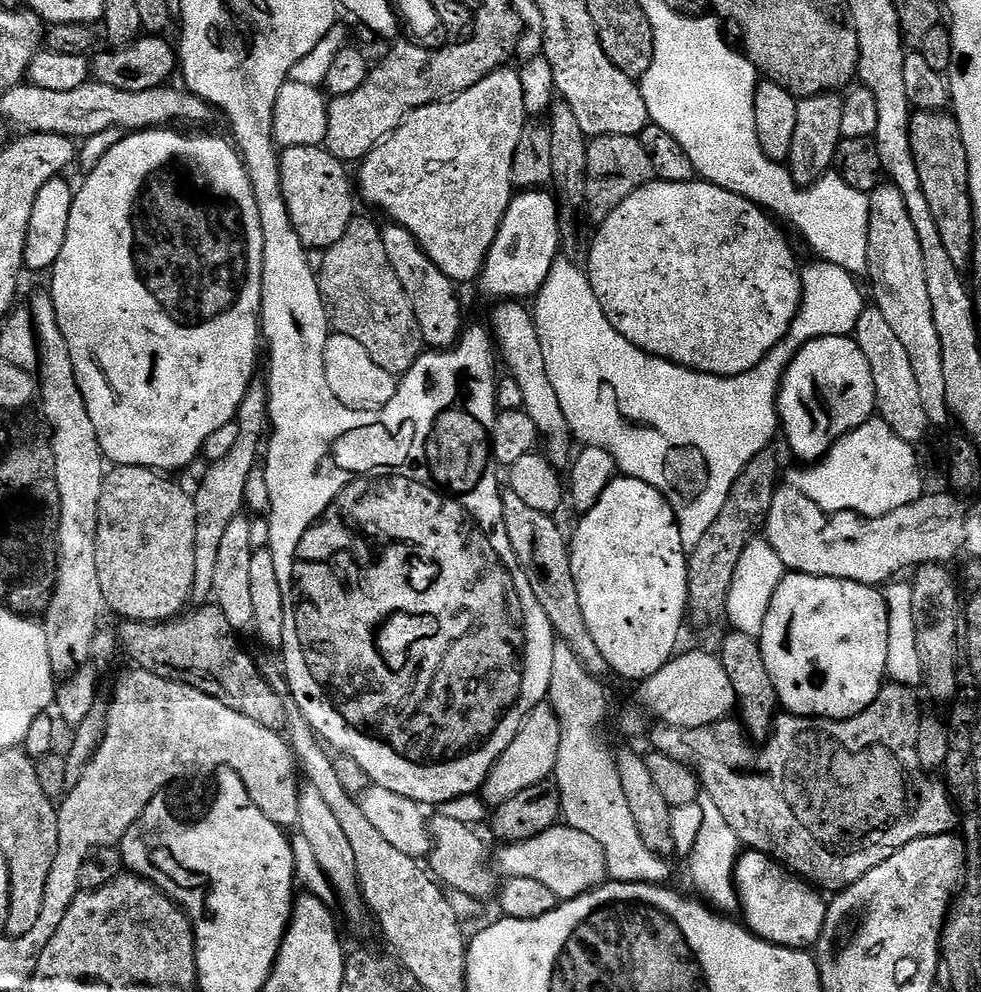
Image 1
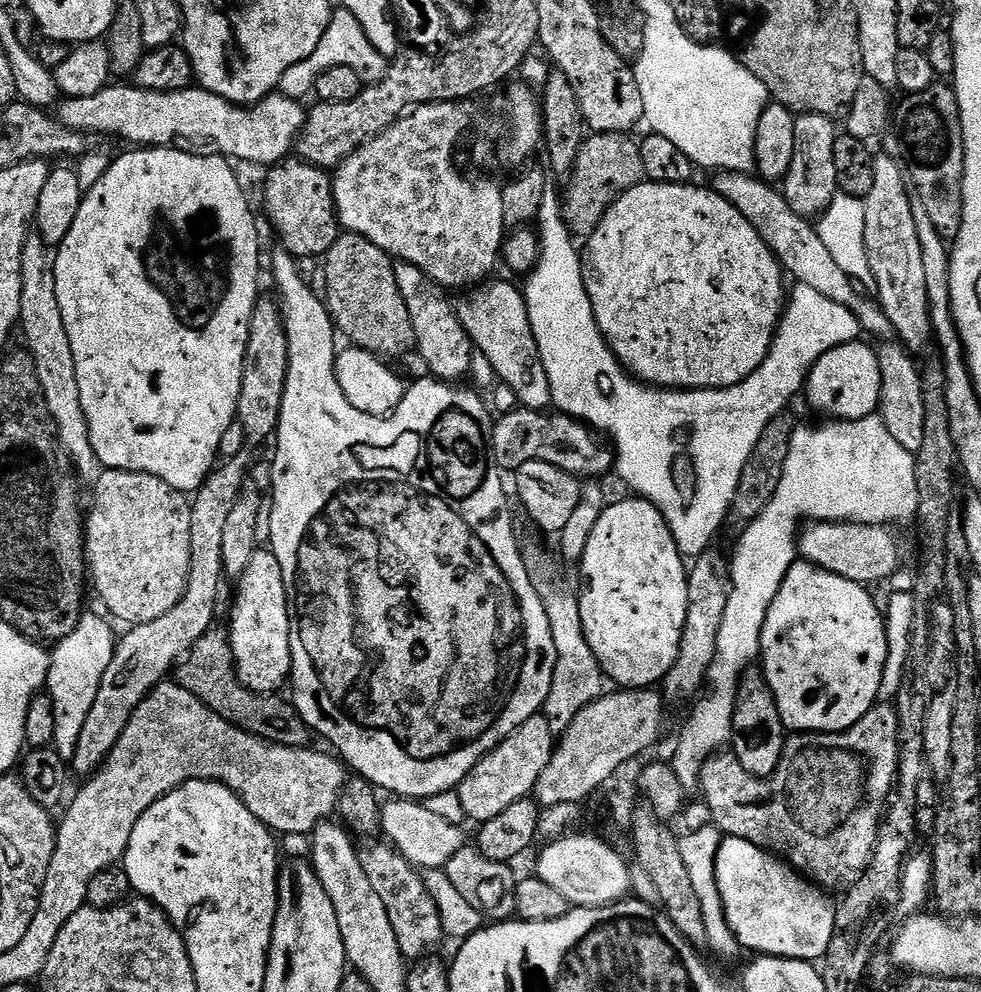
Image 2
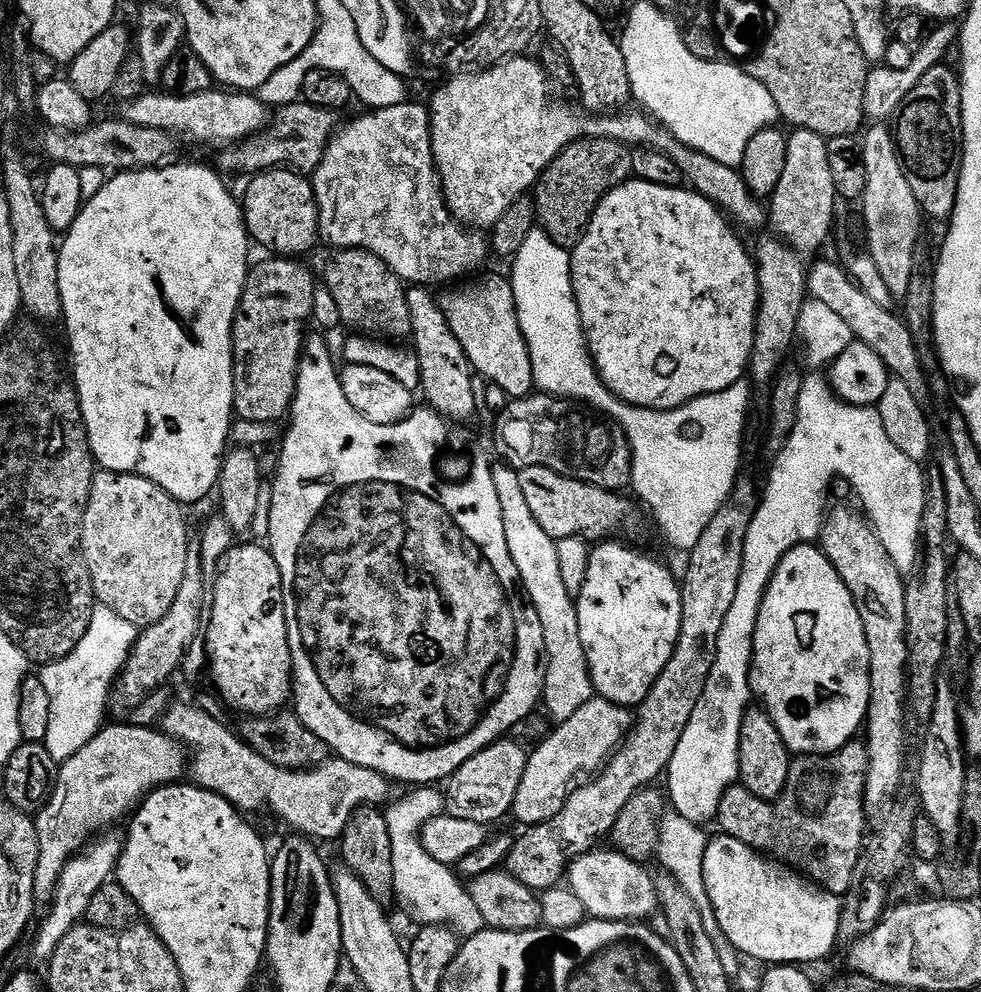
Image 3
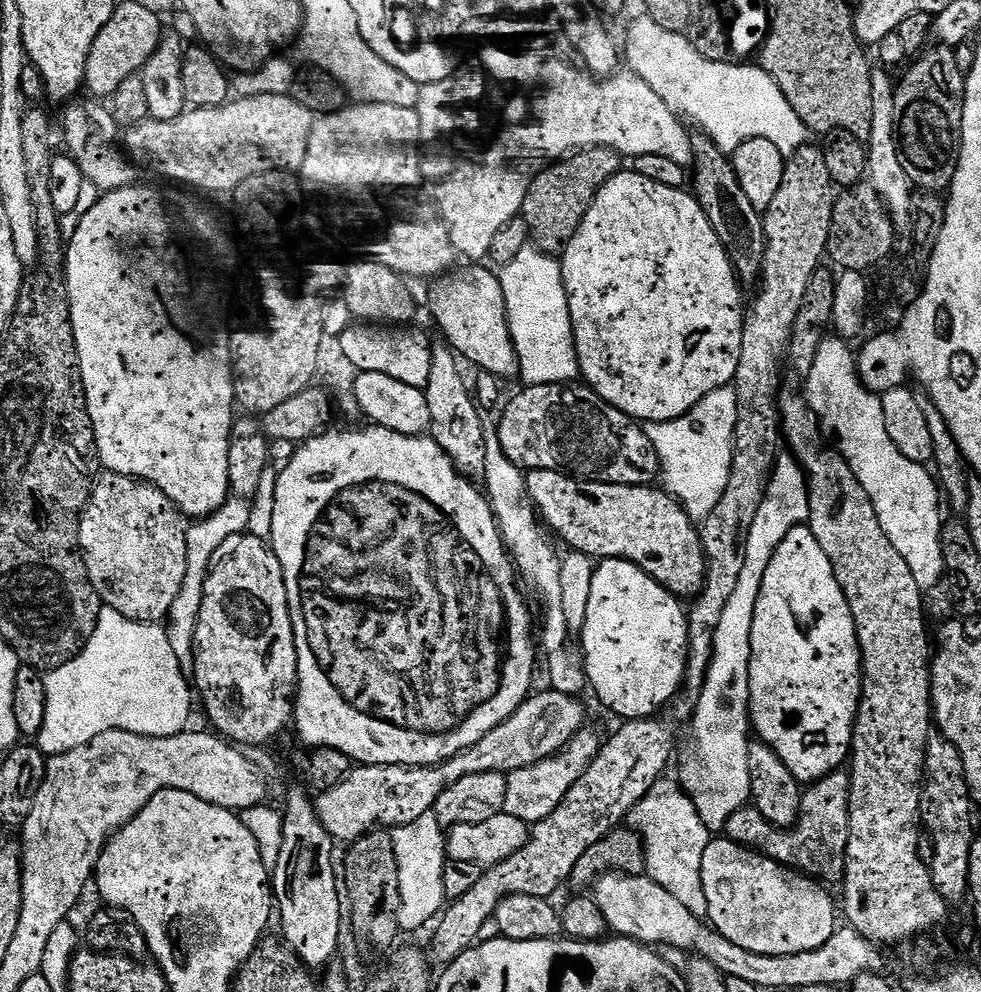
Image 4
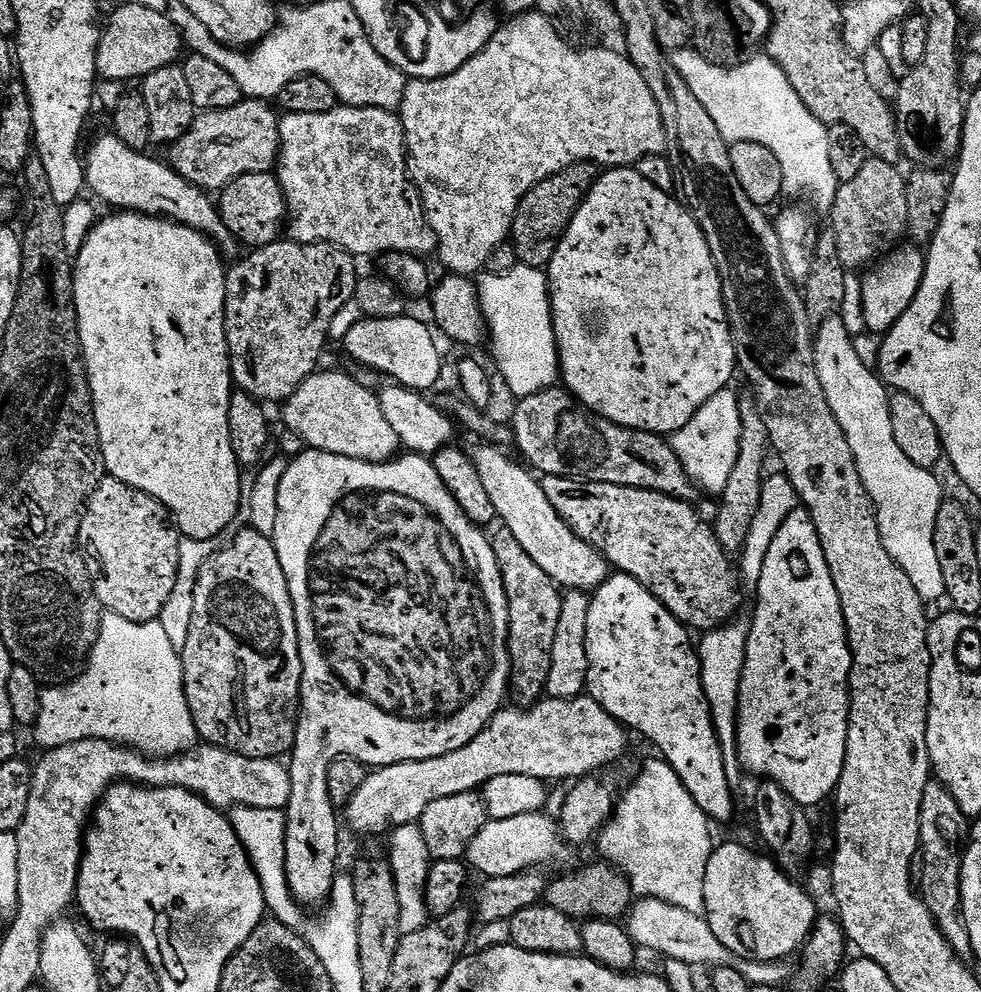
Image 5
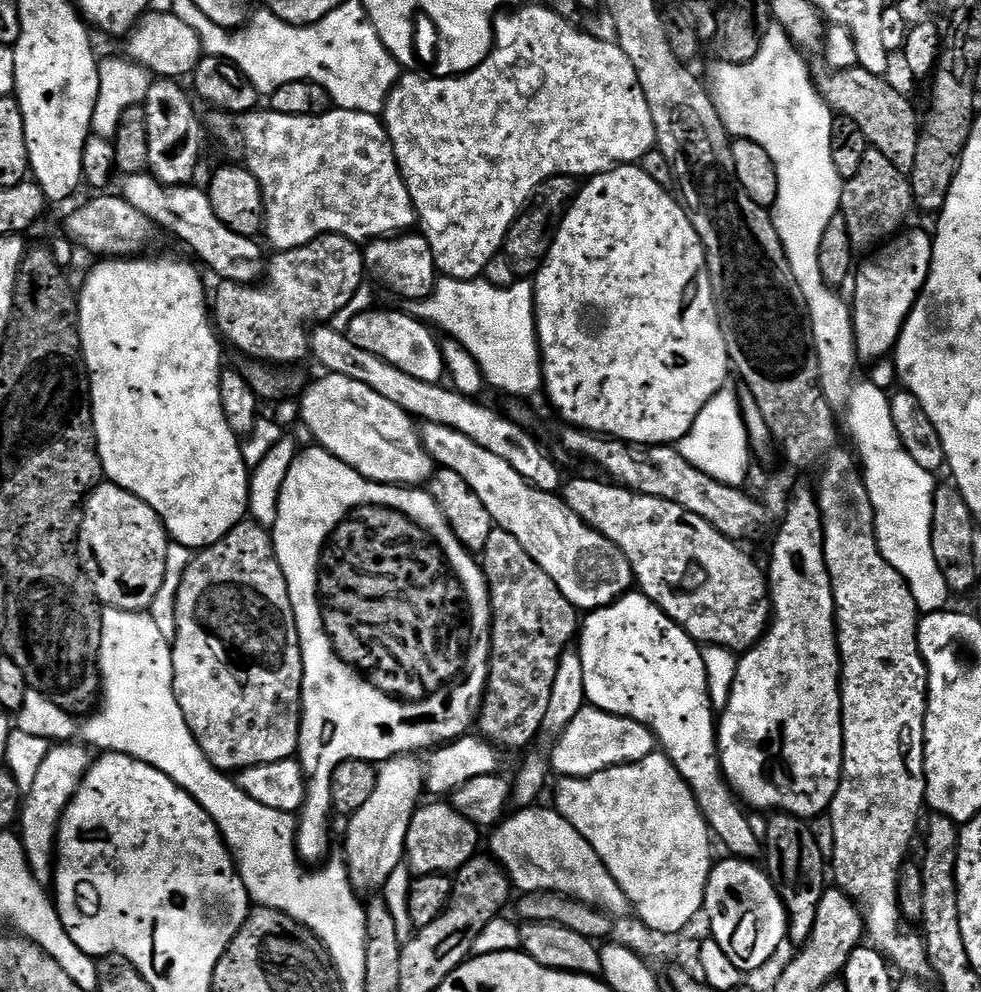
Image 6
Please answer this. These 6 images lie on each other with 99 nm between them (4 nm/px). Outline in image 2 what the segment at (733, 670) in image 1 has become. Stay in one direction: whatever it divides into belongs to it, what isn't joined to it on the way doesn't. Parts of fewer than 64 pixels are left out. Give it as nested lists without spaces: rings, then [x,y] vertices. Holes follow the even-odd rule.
[[[749,667],[740,675],[740,685],[734,702],[731,755],[736,756],[738,762],[742,762],[742,770],[746,770],[752,776],[763,778],[774,774],[782,758],[785,739],[786,729],[782,722],[782,714],[778,714],[778,702],[770,690],[768,680],[759,667]]]

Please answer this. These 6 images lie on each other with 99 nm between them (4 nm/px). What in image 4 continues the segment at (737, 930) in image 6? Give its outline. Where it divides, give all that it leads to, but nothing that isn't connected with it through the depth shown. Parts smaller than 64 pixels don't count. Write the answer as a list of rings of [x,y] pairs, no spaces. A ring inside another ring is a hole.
[[[724,836],[713,837],[703,851],[702,890],[706,890],[707,919],[712,927],[734,946],[754,954],[818,950],[830,942],[838,927],[837,901],[832,901],[823,883]]]

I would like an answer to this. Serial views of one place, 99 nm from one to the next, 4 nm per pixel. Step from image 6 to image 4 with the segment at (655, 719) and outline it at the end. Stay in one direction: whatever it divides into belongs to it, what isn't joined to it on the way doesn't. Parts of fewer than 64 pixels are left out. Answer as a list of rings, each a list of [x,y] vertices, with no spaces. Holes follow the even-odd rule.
[[[601,560],[595,565],[584,628],[579,632],[588,688],[596,691],[600,704],[621,721],[644,720],[669,707],[684,684],[688,661],[688,613],[685,605],[667,592],[650,574],[628,560]]]

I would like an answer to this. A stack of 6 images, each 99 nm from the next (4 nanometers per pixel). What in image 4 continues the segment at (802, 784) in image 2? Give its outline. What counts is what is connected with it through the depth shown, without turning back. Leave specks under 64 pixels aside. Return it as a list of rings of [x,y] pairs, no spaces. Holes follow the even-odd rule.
[[[837,770],[803,789],[800,798],[800,813],[793,828],[776,828],[758,810],[751,806],[739,808],[726,822],[724,832],[728,839],[744,845],[770,859],[802,872],[825,885],[839,885],[844,879],[846,846],[850,834],[850,782],[847,771]]]

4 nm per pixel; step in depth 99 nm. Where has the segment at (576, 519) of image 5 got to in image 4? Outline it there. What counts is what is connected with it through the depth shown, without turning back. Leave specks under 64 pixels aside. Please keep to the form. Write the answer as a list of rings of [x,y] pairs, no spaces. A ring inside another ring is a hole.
[[[534,469],[527,473],[528,493],[543,523],[557,532],[573,552],[601,560],[628,560],[638,566],[654,582],[677,598],[695,598],[704,589],[704,547],[697,525],[684,513],[676,500],[656,486],[632,487],[583,481],[561,472]]]

